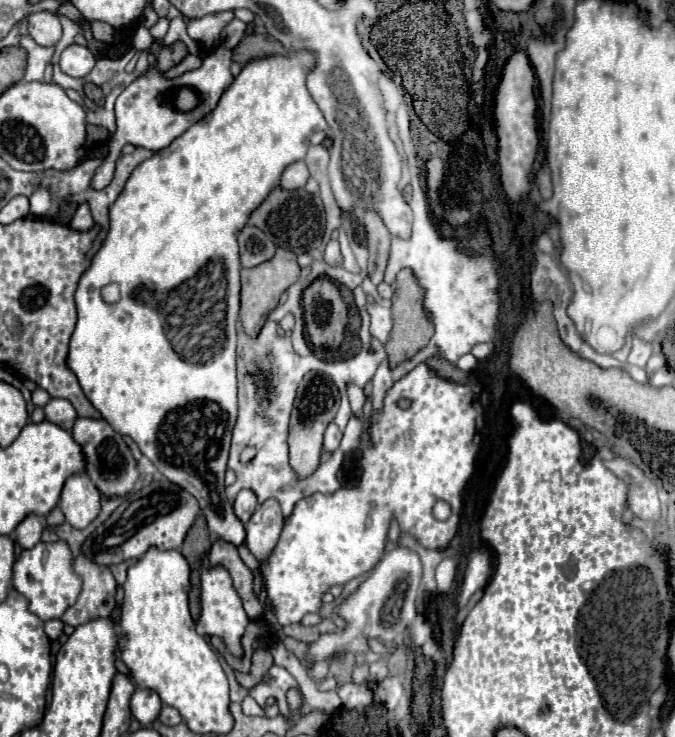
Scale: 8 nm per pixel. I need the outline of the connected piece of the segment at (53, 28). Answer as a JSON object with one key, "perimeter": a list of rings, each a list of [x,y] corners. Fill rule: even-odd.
{"perimeter":[[[46,10],[28,16],[28,32],[40,46],[54,46],[62,36],[58,16]]]}

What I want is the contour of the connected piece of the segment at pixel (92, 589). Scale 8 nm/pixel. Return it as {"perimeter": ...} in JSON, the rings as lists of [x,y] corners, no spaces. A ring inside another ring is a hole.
{"perimeter":[[[84,556],[74,560],[74,572],[82,580],[82,590],[72,608],[64,612],[62,622],[70,626],[86,624],[94,618],[108,618],[116,606],[116,580],[106,566],[98,566]]]}

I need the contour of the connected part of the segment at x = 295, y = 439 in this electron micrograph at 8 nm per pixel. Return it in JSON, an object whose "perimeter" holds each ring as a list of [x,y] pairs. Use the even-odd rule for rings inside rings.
{"perimeter":[[[308,372],[298,388],[298,396],[290,418],[290,436],[288,436],[288,458],[298,478],[312,476],[312,472],[316,472],[316,468],[320,466],[322,436],[326,426],[334,420],[338,406],[340,406],[340,392],[336,384],[322,372]]]}

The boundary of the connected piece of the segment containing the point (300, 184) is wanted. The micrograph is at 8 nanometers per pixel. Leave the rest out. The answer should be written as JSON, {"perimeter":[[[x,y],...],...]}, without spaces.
{"perimeter":[[[298,160],[282,172],[280,186],[288,188],[288,190],[296,190],[296,188],[304,188],[306,180],[308,180],[308,168],[306,168],[304,160]]]}

